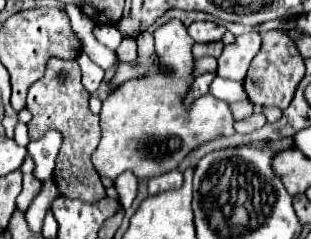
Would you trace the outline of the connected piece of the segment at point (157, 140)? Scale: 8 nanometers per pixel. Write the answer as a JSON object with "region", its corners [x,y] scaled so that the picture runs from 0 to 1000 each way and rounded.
{"region":[[[540,79],[527,105],[502,113],[489,146],[502,180],[502,222],[521,272],[553,289],[553,322],[476,305],[457,331],[418,331],[328,423],[322,464],[328,573],[322,607],[296,640],[296,690],[322,741],[373,749],[399,715],[424,715],[450,749],[521,732],[547,707],[566,707],[572,682],[656,590],[675,590],[701,565],[752,556],[752,498],[733,439],[682,406],[675,389],[630,414],[605,456],[592,456],[585,439],[585,406],[624,339],[617,322],[624,163],[611,163],[592,96],[579,96],[572,79]]]}

